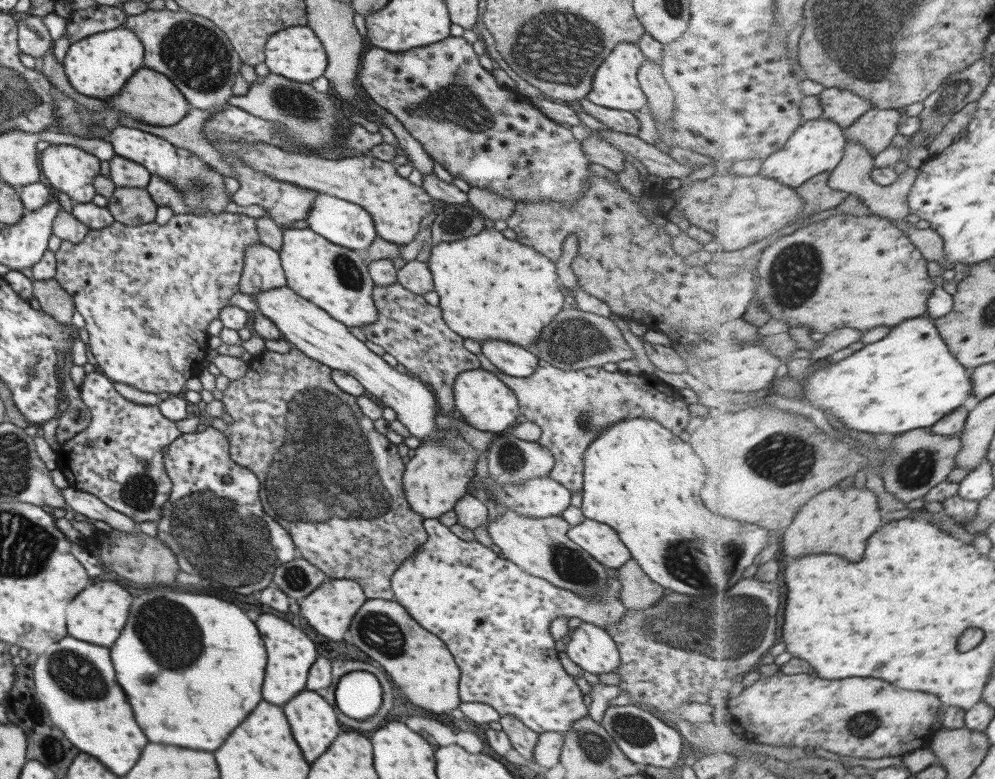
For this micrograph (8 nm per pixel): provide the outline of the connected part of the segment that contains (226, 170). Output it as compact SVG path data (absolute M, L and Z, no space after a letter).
M213 106L209 110L195 110L191 108L181 120L178 120L171 126L164 127L136 122L136 120L131 120L126 116L120 116L117 121L121 126L136 128L143 132L154 134L159 138L163 138L169 144L175 145L177 148L190 150L193 154L199 156L206 165L215 169L221 176L235 179L233 167L222 160L220 153L211 144L207 143L201 134L203 122L219 110L221 110L220 106Z

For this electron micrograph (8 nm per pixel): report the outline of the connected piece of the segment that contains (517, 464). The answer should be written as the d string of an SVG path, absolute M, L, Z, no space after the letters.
M502 432L499 437L493 437L483 453L483 458L487 461L489 478L497 484L519 484L530 478L547 477L549 471L554 467L554 456L551 451L548 451L548 448L537 441L519 440L508 432Z

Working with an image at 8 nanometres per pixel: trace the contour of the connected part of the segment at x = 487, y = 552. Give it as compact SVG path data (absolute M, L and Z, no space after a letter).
M427 519L422 521L422 527L425 529L427 539L424 544L419 545L408 557L407 560L401 562L401 566L393 572L391 576L391 590L395 594L395 602L399 602L407 614L419 624L423 626L427 632L439 636L439 640L443 640L446 644L449 654L454 658L455 664L457 664L460 670L458 680L458 697L460 702L480 702L494 708L499 716L511 715L520 720L527 728L530 728L533 732L539 734L540 732L553 731L558 733L564 733L570 729L571 723L575 720L579 720L581 717L588 715L588 707L583 705L582 694L573 681L573 677L561 667L561 663L557 659L558 652L553 645L553 639L549 635L549 623L556 616L565 616L567 618L573 618L576 616L583 622L594 624L606 630L606 626L611 623L616 623L626 611L626 608L620 601L620 582L615 578L606 578L606 583L602 589L597 590L593 598L585 598L577 593L568 591L567 589L557 588L552 584L549 584L546 580L530 576L523 572L516 564L513 564L510 560L504 559L502 556L497 556L489 547L485 547L478 544L476 541L464 542L459 540L457 536L453 535L449 529L439 524L437 519Z

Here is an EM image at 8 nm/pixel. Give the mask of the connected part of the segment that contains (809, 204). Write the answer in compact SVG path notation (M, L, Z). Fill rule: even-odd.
M825 172L815 176L814 179L807 180L801 187L797 188L797 192L804 198L804 212L807 216L829 210L839 206L847 196L848 192L838 191L830 188L830 175L832 172Z

